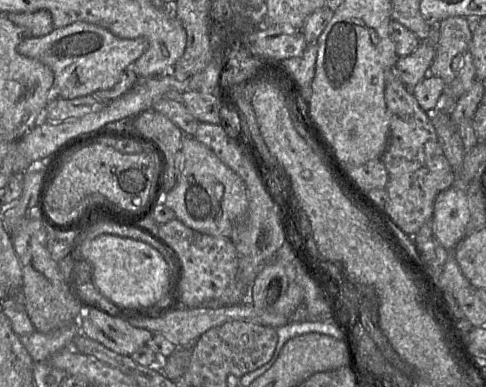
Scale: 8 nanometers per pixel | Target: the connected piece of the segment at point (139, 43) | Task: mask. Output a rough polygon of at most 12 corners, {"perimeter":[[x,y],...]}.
{"perimeter":[[87,22],[21,41],[49,67],[52,96],[116,85],[149,47]]}

